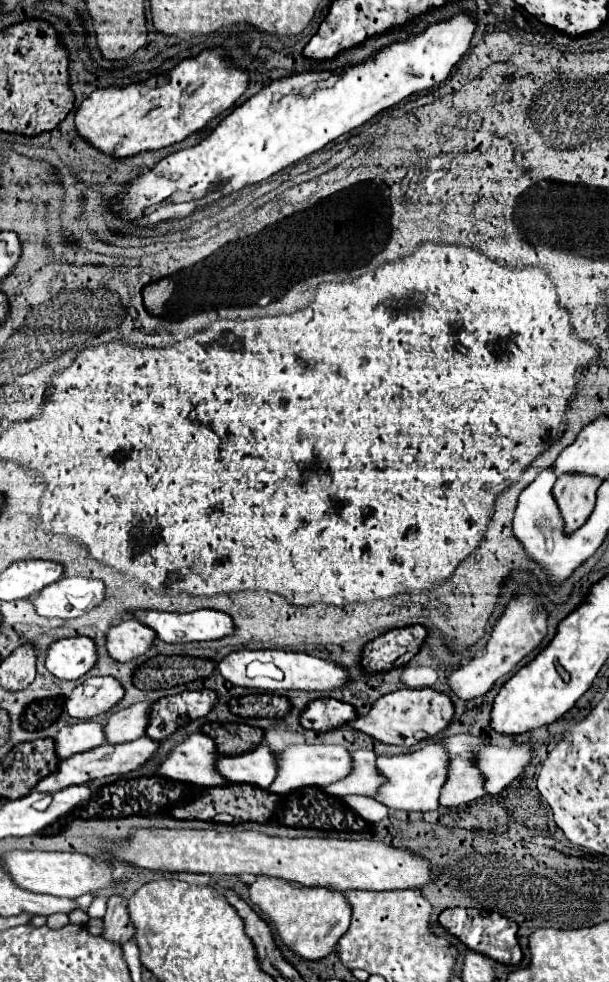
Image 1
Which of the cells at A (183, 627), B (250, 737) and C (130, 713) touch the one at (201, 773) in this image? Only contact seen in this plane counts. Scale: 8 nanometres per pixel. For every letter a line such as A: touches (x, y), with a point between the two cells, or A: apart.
A: apart
B: touches (213, 742)
C: apart

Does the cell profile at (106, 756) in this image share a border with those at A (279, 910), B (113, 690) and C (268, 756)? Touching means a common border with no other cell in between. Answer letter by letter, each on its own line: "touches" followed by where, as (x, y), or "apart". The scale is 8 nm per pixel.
A: apart
B: apart
C: apart

